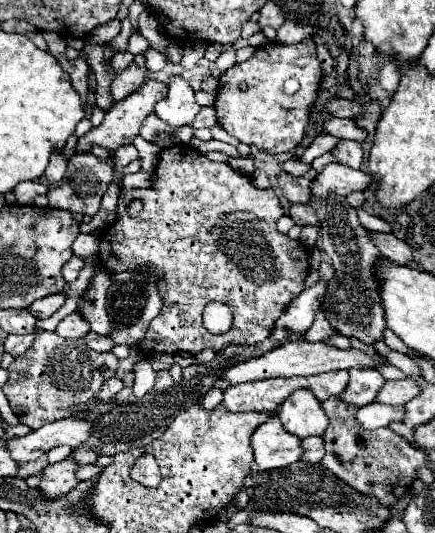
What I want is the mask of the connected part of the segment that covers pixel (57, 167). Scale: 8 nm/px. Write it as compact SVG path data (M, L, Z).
M52 154L50 164L48 164L46 172L44 172L46 180L50 184L54 184L54 182L58 182L64 176L64 172L66 172L66 160L64 160L64 156L62 154Z

